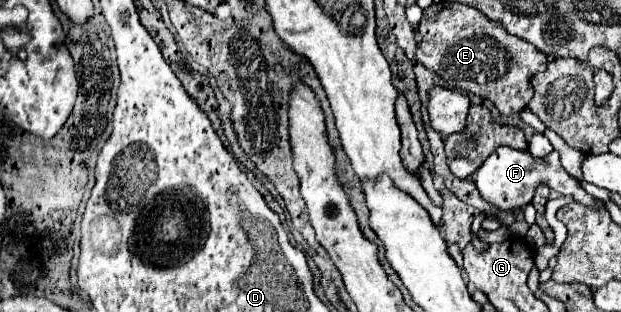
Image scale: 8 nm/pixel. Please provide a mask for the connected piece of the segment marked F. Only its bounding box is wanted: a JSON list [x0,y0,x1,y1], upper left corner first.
[475,146,605,212]

